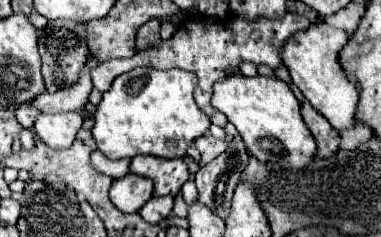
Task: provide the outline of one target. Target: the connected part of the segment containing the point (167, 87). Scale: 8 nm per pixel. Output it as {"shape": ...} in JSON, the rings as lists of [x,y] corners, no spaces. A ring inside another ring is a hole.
{"shape":[[[137,67],[119,75],[111,89],[103,93],[95,109],[95,125],[91,129],[95,145],[109,159],[123,159],[135,155],[155,155],[163,159],[185,157],[187,147],[209,131],[207,115],[197,109],[193,89],[197,81],[193,73],[179,69],[143,69]]]}

